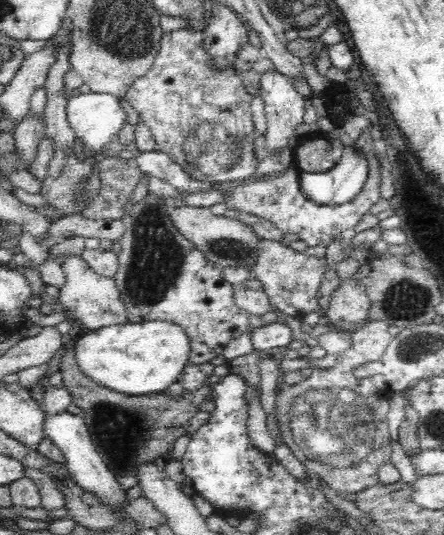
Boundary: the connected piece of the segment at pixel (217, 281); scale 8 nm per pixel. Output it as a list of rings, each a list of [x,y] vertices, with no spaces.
[[[149,192],[123,216],[125,232],[119,240],[121,251],[118,272],[114,278],[115,284],[119,289],[120,299],[126,304],[130,323],[142,324],[160,320],[182,328],[190,341],[189,362],[196,365],[208,363],[222,355],[224,348],[249,328],[249,319],[252,316],[236,305],[235,287],[226,282],[222,273],[223,267],[208,260],[202,251],[194,247],[194,243],[176,229],[170,218],[167,218],[167,213],[173,208],[160,204],[159,198],[158,195]]]

